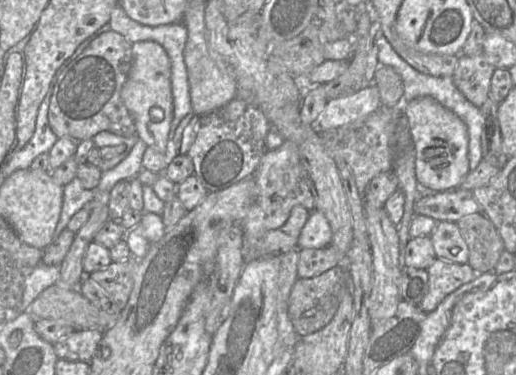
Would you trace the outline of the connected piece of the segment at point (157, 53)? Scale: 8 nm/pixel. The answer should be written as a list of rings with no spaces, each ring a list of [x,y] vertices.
[[[141,41],[132,44],[132,67],[121,89],[121,99],[134,120],[136,126],[135,134],[138,138],[148,146],[158,148],[165,153],[174,117],[174,106],[171,89],[171,61],[160,44],[153,41]]]

